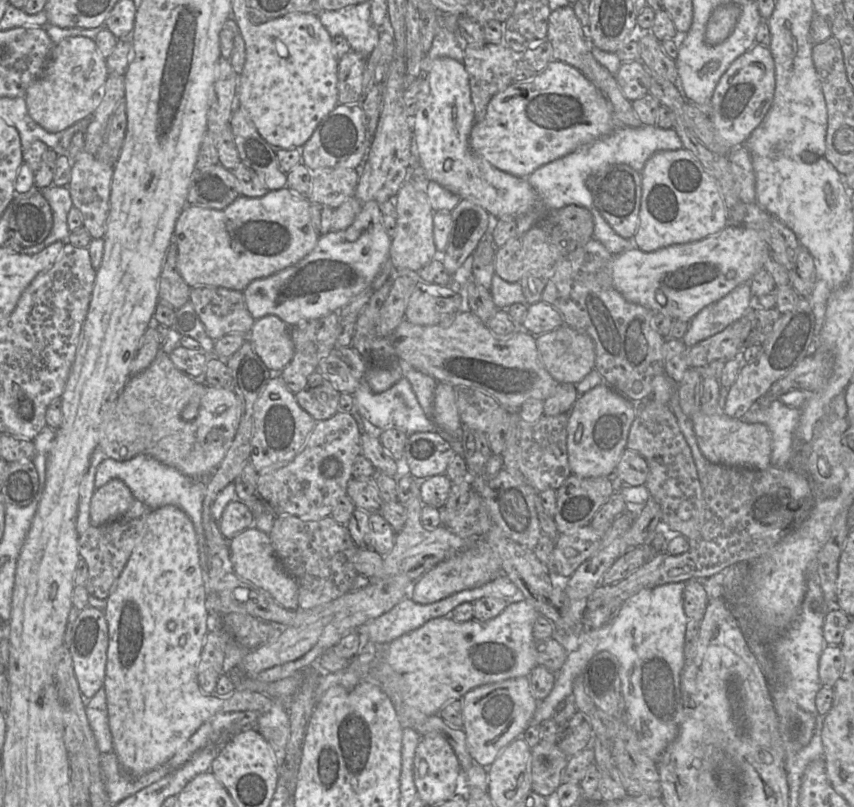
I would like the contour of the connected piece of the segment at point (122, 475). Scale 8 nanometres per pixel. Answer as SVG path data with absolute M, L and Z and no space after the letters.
M138 454L126 461L117 461L105 458L99 465L95 474L95 488L98 489L112 479L122 480L131 490L135 499L149 506L151 509L166 505L181 508L191 519L197 537L199 550L199 564L202 572L204 586L207 594L209 546L207 544L202 523L202 507L205 498L206 485L197 479L190 478L177 469L160 463L147 454Z

